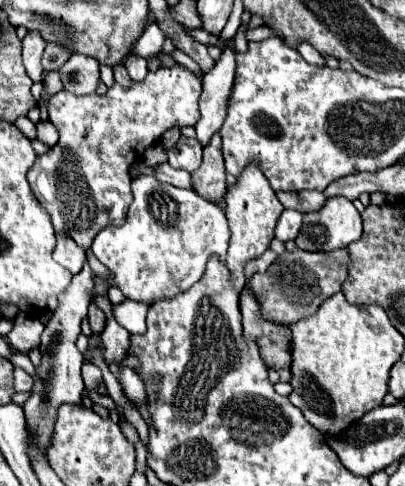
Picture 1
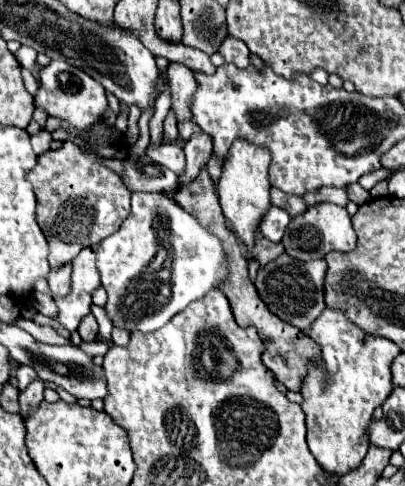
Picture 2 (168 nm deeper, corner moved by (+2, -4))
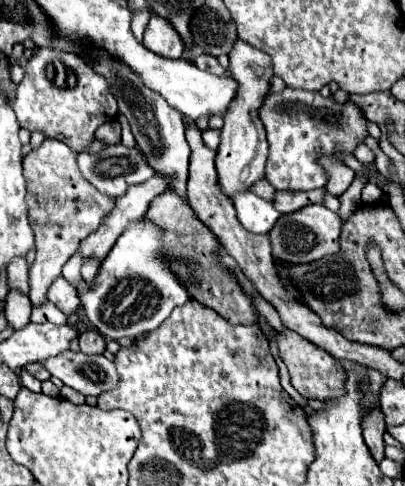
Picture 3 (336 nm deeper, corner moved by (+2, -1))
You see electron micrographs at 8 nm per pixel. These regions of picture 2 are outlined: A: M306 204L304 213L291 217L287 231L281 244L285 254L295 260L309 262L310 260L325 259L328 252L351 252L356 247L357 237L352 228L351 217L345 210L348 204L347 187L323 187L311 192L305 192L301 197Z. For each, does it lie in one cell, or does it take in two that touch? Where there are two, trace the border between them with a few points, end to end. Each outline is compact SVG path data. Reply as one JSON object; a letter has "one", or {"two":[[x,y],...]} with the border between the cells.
{"A":{"two":[[307,207],[323,201],[336,203],[344,207]]}}

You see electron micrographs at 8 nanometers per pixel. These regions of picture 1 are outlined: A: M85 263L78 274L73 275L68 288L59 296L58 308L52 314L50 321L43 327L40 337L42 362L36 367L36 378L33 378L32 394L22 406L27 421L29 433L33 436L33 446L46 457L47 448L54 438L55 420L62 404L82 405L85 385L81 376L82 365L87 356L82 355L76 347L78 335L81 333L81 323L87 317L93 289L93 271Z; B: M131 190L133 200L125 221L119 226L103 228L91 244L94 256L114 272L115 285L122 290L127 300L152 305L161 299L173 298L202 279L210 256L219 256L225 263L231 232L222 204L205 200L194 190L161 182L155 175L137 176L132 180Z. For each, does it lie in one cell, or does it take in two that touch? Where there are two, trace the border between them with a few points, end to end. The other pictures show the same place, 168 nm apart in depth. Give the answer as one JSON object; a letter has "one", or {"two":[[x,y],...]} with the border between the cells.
{"A":"one","B":"one"}

